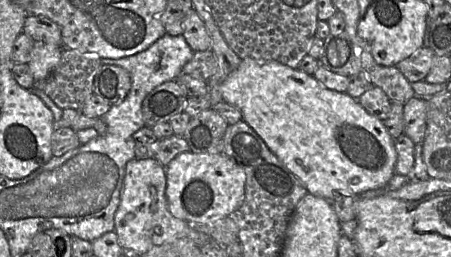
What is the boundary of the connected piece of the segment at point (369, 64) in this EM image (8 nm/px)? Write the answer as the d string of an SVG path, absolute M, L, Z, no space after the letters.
M357 39L361 47L362 71L366 72L374 86L381 88L391 101L405 104L416 96L411 83L398 70L397 66L379 65L370 52L370 46L363 39Z

